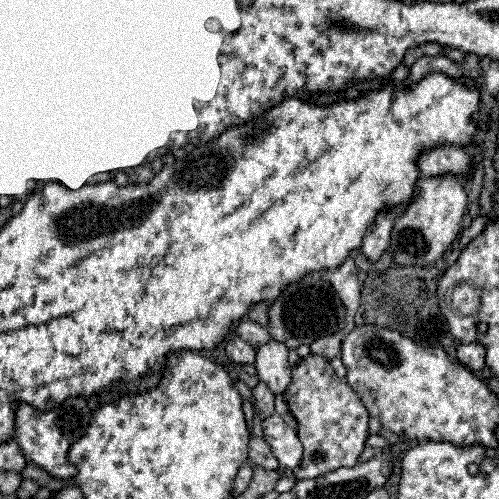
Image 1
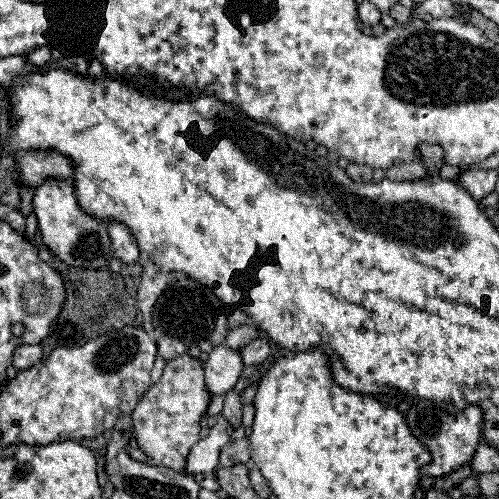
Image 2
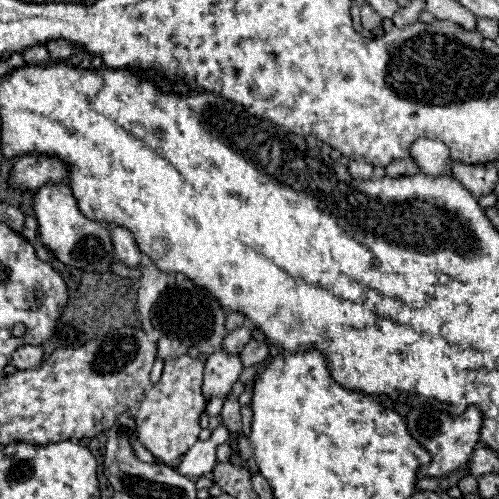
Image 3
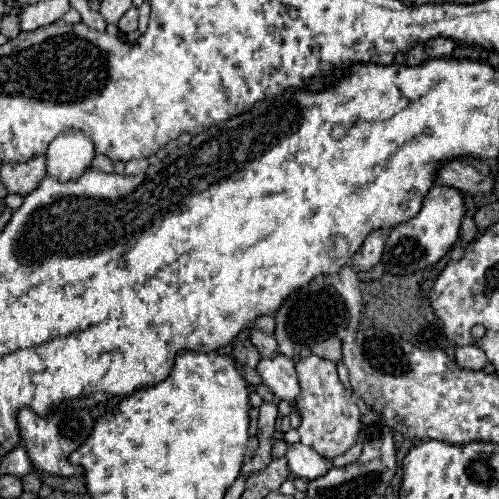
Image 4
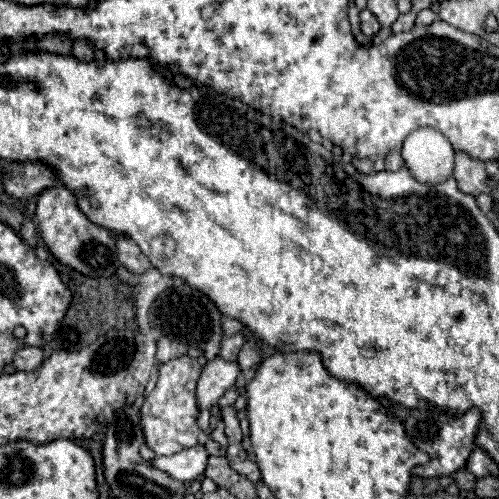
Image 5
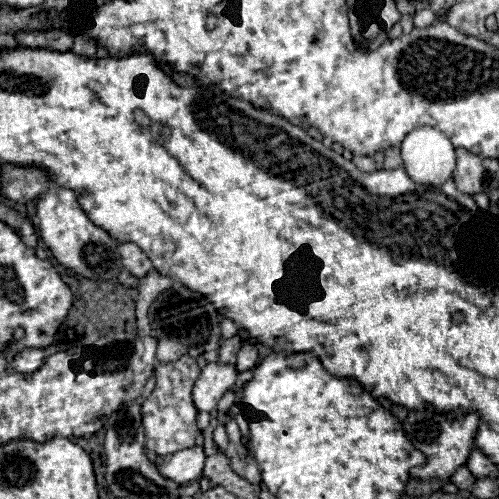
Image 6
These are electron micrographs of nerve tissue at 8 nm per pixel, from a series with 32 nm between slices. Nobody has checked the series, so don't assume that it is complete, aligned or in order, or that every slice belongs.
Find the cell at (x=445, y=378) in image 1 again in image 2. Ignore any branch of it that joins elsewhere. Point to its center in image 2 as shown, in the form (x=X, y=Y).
(x=80, y=392)

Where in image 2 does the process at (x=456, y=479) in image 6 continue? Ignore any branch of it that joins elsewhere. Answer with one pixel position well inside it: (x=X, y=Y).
(x=471, y=487)

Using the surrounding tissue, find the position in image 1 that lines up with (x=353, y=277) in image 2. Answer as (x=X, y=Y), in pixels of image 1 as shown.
(x=145, y=277)

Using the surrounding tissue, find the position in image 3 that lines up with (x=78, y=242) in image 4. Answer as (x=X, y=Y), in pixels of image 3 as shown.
(x=420, y=242)

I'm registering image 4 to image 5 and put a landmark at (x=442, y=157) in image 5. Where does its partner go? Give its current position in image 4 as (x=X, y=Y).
(x=56, y=157)

